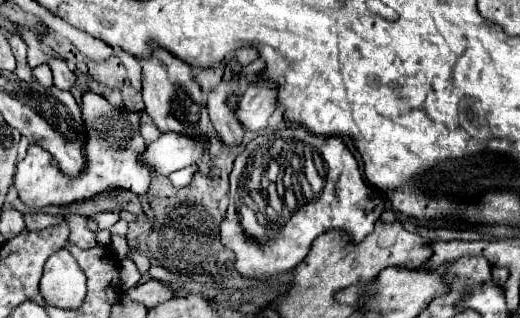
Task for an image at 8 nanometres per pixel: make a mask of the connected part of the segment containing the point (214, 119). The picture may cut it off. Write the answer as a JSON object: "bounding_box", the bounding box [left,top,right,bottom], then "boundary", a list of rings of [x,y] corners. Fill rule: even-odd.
{"bounding_box":[207,80,245,148],"boundary":[[[237,80],[221,82],[207,98],[209,118],[215,132],[221,136],[223,144],[229,148],[239,148],[245,136],[245,130],[233,116],[233,108],[237,104]]]}

